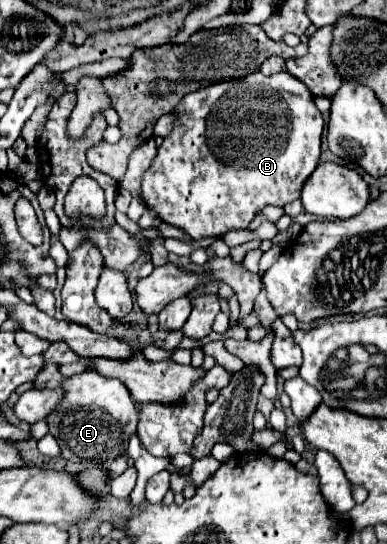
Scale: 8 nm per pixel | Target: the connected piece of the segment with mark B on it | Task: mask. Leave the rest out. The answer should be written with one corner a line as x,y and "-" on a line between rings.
256,71
256,73
252,73
248,77
242,77
242,79
232,79
232,81
222,81
222,83
216,83
216,85
202,87
198,91
188,93
178,103
176,115
178,115
178,121
174,125
174,131
158,147
156,159
152,161
150,169
144,173
144,179
142,179
142,197
144,197
144,203
148,207
152,207
160,215
162,221
184,229
192,239
202,239
202,237
210,237
210,235
222,235
222,233
226,233
230,229
246,229
250,225
252,217
264,205
280,205
280,207
284,207
286,203
298,199
302,183
310,177
310,173
318,165
320,135
322,135
324,119
322,119
320,111
314,105
314,95
308,93
308,87
302,81
296,81
288,71
280,71
280,73
270,75
270,77
266,77
266,75
262,75
262,73

